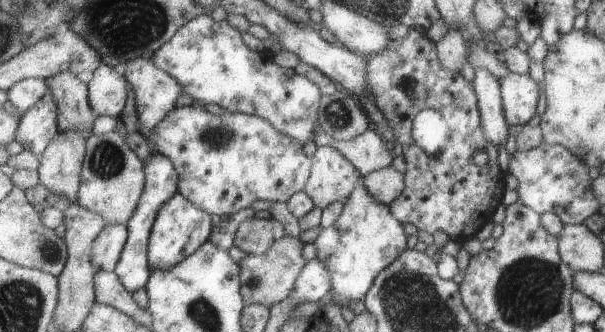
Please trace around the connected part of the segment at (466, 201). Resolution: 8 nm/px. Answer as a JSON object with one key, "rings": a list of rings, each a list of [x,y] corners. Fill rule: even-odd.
{"rings":[[[411,29],[401,39],[394,40],[387,51],[380,51],[364,58],[367,62],[369,87],[377,108],[382,112],[383,118],[393,129],[395,140],[401,145],[403,158],[407,164],[405,172],[406,190],[399,199],[389,207],[396,220],[403,225],[413,224],[417,230],[424,230],[430,234],[444,231],[452,240],[457,242],[468,241],[474,238],[483,226],[492,220],[496,208],[502,204],[506,186],[504,174],[498,166],[498,147],[487,139],[484,134],[482,114],[479,107],[479,97],[475,91],[473,81],[468,81],[462,74],[446,68],[440,60],[437,43],[428,38],[421,29]],[[422,110],[434,110],[442,114],[448,124],[447,147],[438,154],[428,154],[418,146],[413,135],[413,120]],[[478,150],[484,151],[489,160],[480,166],[472,158]]]}

